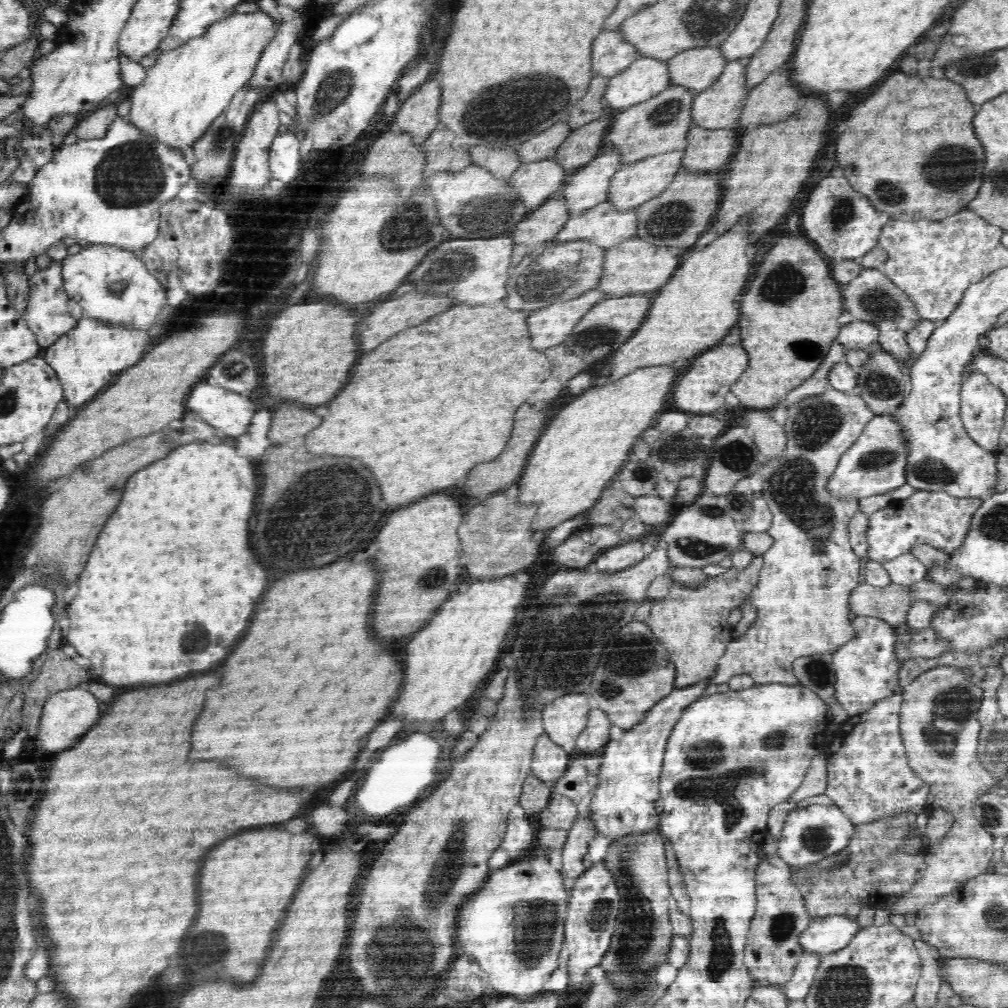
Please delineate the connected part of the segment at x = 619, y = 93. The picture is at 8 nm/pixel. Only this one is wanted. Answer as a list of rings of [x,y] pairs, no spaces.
[[[640,56],[609,80],[603,94],[604,106],[609,110],[628,109],[670,86],[667,61]]]

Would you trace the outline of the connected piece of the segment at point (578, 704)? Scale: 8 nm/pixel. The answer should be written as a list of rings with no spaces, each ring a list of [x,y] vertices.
[[[570,694],[548,703],[541,714],[545,733],[554,744],[574,742],[584,730],[592,709],[584,694]]]

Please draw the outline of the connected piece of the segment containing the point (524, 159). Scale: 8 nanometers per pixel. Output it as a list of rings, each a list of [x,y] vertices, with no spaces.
[[[567,121],[550,126],[548,130],[530,138],[528,142],[522,142],[516,148],[519,161],[521,164],[528,164],[528,162],[540,162],[540,160],[553,158],[555,150],[565,141],[566,137],[570,136],[571,132]]]

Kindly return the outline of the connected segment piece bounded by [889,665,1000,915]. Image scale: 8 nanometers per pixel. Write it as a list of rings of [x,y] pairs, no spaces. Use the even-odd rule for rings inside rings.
[[[948,665],[935,666],[920,673],[903,688],[899,731],[908,764],[918,778],[930,785],[927,802],[954,815],[954,824],[942,842],[922,848],[927,864],[923,877],[892,904],[889,909],[892,915],[908,915],[935,904],[954,888],[984,873],[992,860],[999,841],[981,825],[972,809],[978,797],[1000,781],[977,760],[980,724],[976,718],[984,693],[983,688],[970,679],[968,671]]]

